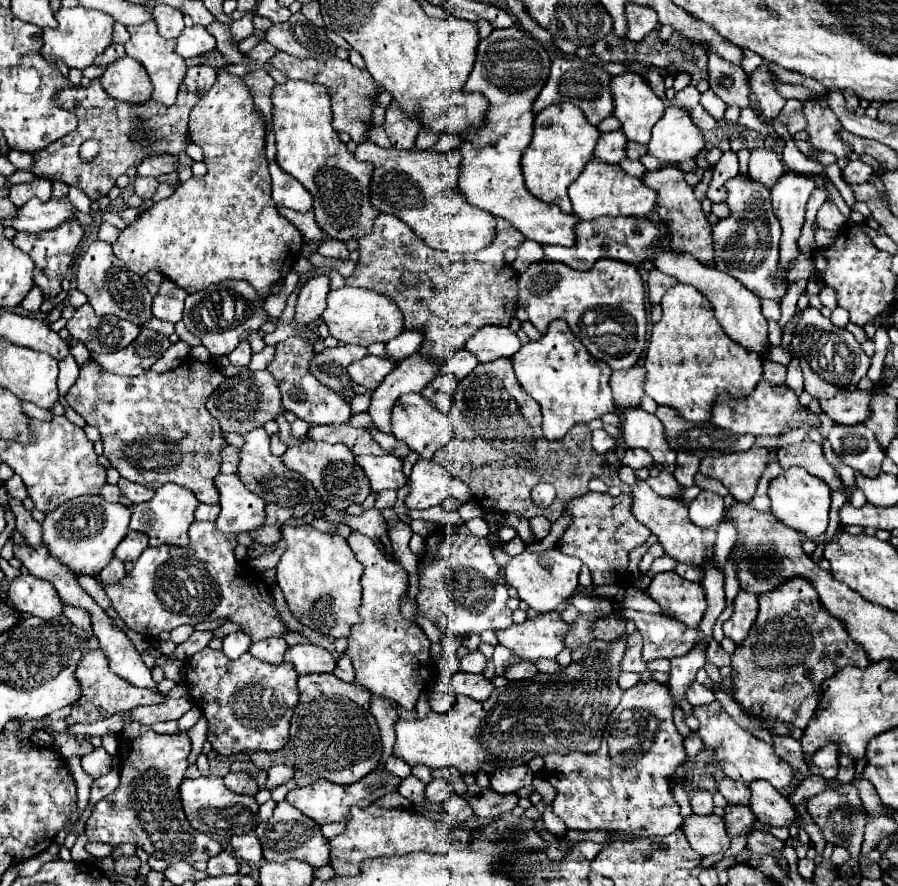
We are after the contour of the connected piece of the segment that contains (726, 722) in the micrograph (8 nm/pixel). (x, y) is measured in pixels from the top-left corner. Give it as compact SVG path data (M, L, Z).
M714 701L712 705L708 707L696 707L694 709L694 715L696 719L700 721L700 731L698 735L702 737L704 745L706 747L714 747L716 751L716 759L718 763L722 763L722 771L734 779L734 781L742 781L746 785L750 785L752 781L758 781L758 779L764 779L768 783L772 783L780 793L784 793L792 781L796 779L792 767L780 759L772 745L770 743L764 743L760 739L756 739L754 735L750 735L748 731L744 731L724 709L718 701Z

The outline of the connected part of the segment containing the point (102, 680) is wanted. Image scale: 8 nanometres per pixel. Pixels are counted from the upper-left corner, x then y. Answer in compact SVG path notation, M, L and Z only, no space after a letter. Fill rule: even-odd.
M86 637L82 639L82 647L84 647L86 655L82 657L82 663L78 663L78 671L76 671L78 681L82 683L82 699L78 699L78 703L72 705L72 713L66 717L66 723L68 725L96 723L96 721L108 719L108 717L112 717L116 713L130 711L130 709L134 709L138 705L156 705L156 703L162 703L164 701L164 695L160 691L134 687L126 679L122 679L116 673L112 673L108 669L106 655L100 649L96 649L96 651L86 649Z

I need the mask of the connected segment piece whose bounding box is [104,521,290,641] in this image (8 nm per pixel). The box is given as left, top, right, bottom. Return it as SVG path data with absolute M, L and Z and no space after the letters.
M194 521L188 547L148 547L134 563L132 573L110 587L104 587L104 591L122 621L132 631L150 637L152 641L162 631L216 619L228 619L240 625L252 641L284 637L290 629L276 611L270 587L258 580L259 597L254 595L254 591L248 591L248 581L240 573L240 565L234 557L236 545L236 535L218 531L210 521Z

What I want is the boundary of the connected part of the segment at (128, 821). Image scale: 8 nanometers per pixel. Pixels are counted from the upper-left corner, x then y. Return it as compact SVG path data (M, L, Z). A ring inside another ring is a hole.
M128 723L120 737L120 787L114 795L98 801L86 821L88 841L100 843L134 843L146 853L166 863L208 861L222 851L220 843L210 835L192 831L182 811L178 787L184 779L190 755L190 739L186 733L158 735L142 723Z

